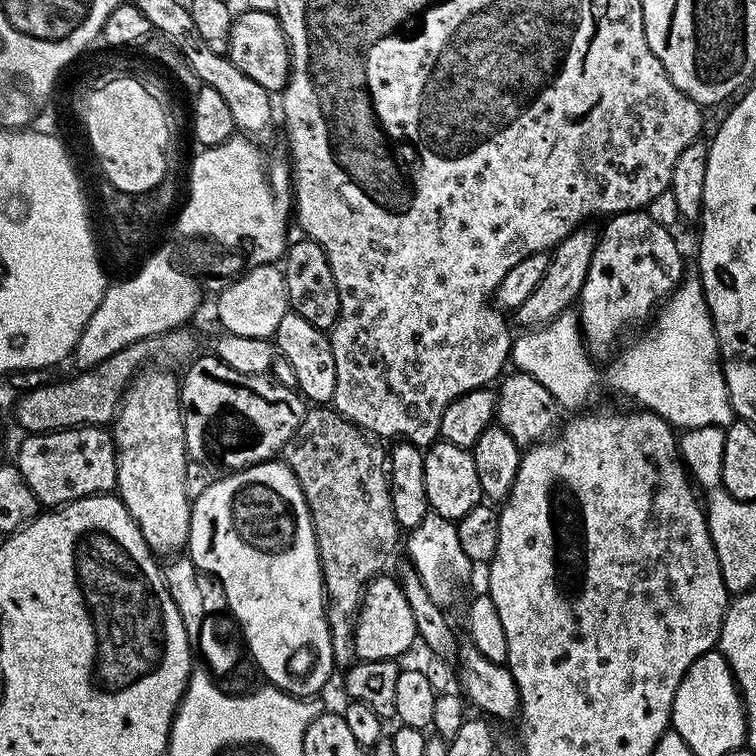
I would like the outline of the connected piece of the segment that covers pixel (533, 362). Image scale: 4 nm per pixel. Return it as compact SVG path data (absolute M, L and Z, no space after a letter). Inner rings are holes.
M567 311L541 328L524 330L519 334L521 336L517 335L512 341L511 367L517 372L530 374L534 382L546 386L561 409L583 409L587 405L584 403L596 392L596 372L592 369L594 360L582 339L577 317Z

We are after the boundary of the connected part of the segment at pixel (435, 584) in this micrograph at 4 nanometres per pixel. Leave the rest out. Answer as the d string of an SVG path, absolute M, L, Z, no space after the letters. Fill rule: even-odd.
M429 512L416 528L409 531L404 542L404 550L408 552L409 563L415 566L416 573L422 578L423 588L430 600L443 608L449 607L448 604L453 602L456 592L474 572L474 565L459 545L455 523L433 512Z

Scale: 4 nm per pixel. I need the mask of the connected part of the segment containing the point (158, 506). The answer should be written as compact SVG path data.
M156 366L137 372L135 378L128 383L124 399L110 428L116 445L115 491L142 530L142 538L156 554L176 554L187 545L192 517L188 494L190 461L184 450L184 419L180 416L180 380L177 373L175 376L172 372L175 371L161 370Z

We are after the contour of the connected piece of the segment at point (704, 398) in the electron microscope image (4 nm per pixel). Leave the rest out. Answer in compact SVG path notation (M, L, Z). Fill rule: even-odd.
M685 275L672 295L660 305L655 313L655 320L656 325L633 348L626 349L624 356L617 355L611 361L613 386L622 395L637 400L640 403L637 405L641 409L658 414L668 421L673 429L683 430L698 426L727 428L734 419L734 413L728 387L724 381L724 365L720 362L720 347L716 341L712 315L704 297L704 287L699 275Z

